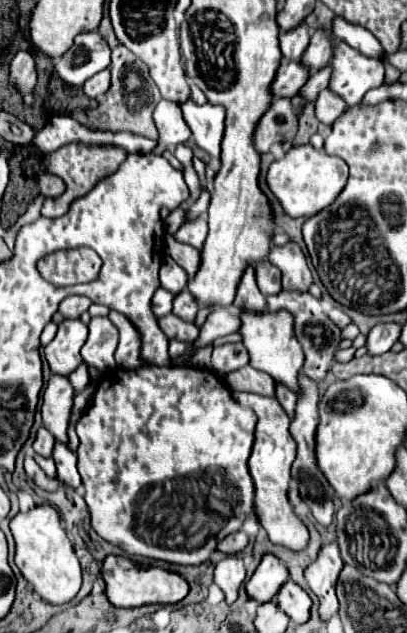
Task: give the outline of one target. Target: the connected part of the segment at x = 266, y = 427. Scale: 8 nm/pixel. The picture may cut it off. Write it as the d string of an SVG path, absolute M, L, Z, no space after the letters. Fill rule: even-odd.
M232 392L234 400L242 406L248 406L258 416L256 434L254 434L254 446L248 460L248 470L254 480L254 514L260 522L260 526L268 532L270 542L286 546L290 550L304 550L308 544L308 528L306 524L294 514L292 504L288 500L288 484L290 484L290 466L296 458L296 444L288 436L290 418L286 412L282 412L282 406L276 398L260 396L254 392Z

